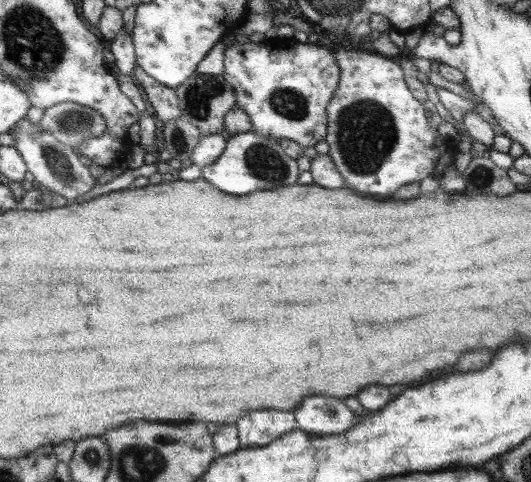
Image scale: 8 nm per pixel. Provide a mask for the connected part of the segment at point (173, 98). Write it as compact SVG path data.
M139 66L134 69L133 79L141 89L150 112L157 115L161 121L167 123L181 116L176 90L161 85Z

